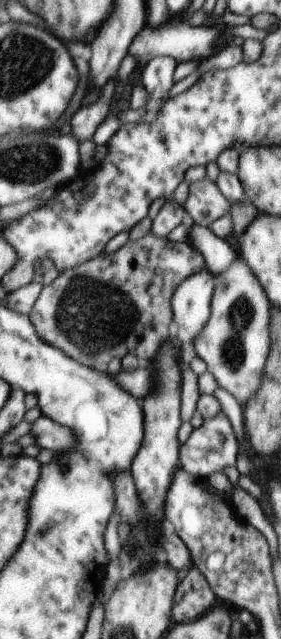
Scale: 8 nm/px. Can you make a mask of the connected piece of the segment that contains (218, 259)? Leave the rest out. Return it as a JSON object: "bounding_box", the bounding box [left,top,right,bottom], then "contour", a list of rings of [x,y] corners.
{"bounding_box":[187,221,238,278],"contour":[[[190,221],[187,243],[192,245],[204,258],[203,266],[216,278],[238,256],[225,239],[217,238],[207,227]]]}

